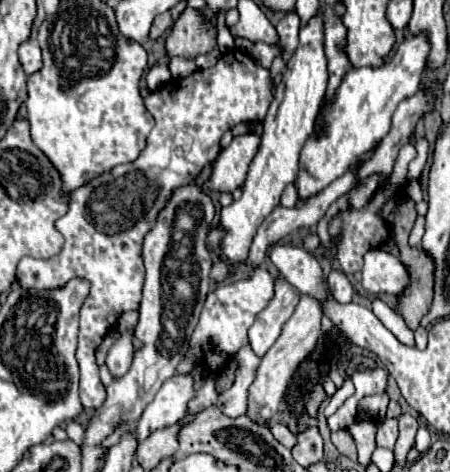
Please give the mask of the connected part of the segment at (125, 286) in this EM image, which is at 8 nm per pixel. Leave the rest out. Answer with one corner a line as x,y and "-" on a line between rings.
229,50
213,68
195,70
187,78
177,78
165,84
163,88
151,92
145,98
145,108
155,118
155,128
147,138
145,150
139,154
135,162
115,166
111,172
93,178
91,182
79,186
79,190
71,192
69,212
57,220
57,230
63,234
65,244
61,252
49,260
35,260
23,258
17,268
17,280
23,288
47,290
59,288
67,280
81,276
91,282
91,292
81,306
81,326
79,326
79,346
77,346
77,360
79,360
79,400
87,410
97,410
105,402
105,386
99,378
99,368
95,362
95,350
103,342
103,336
117,324
123,312
137,310
141,288
143,288
143,256
141,246
145,234
155,226
159,210
167,206
167,198
179,188
191,184
205,166
209,166
219,154
219,140
221,136
241,122
263,122
267,108
271,104
271,74
263,66
253,64
253,58
243,50

